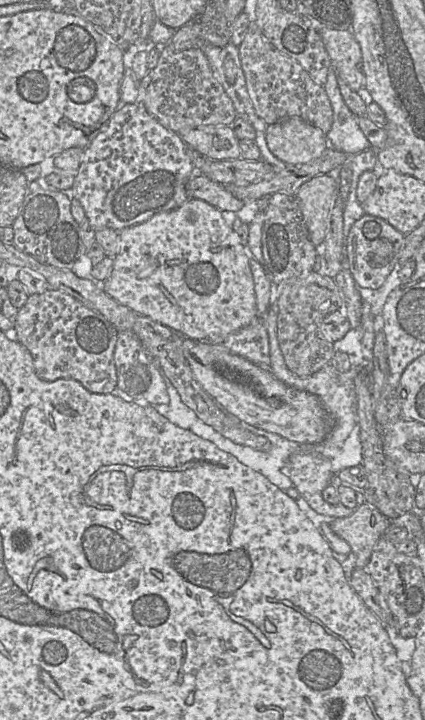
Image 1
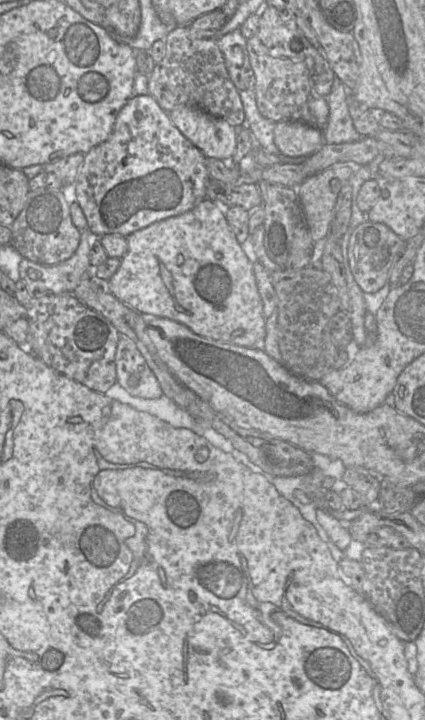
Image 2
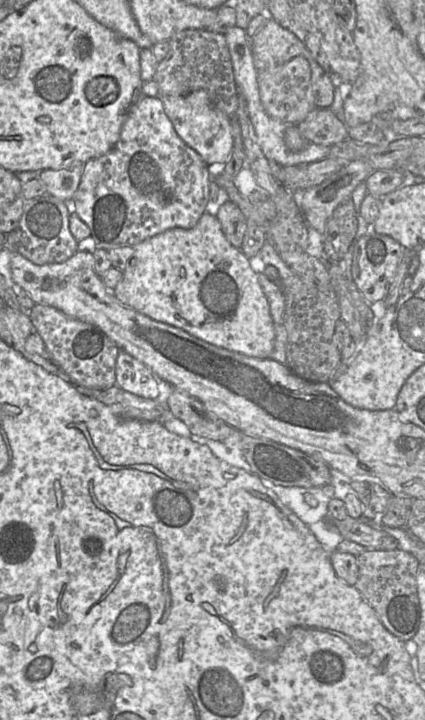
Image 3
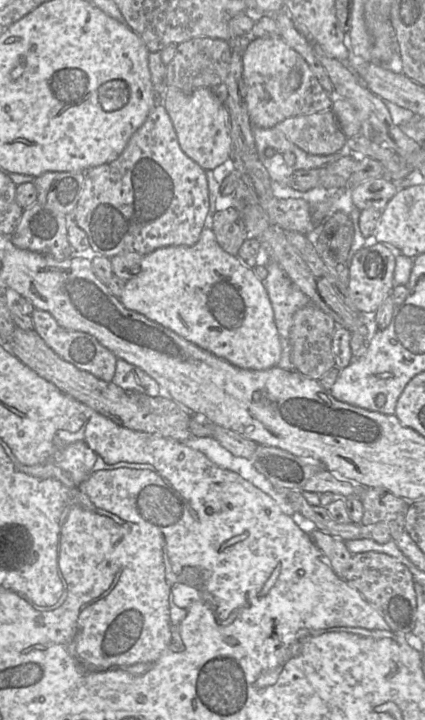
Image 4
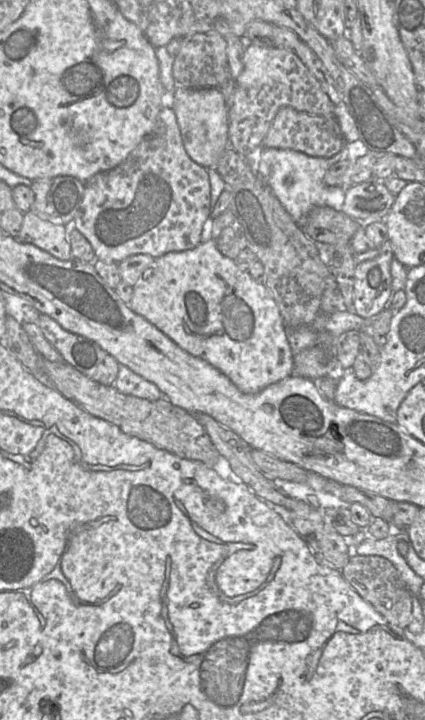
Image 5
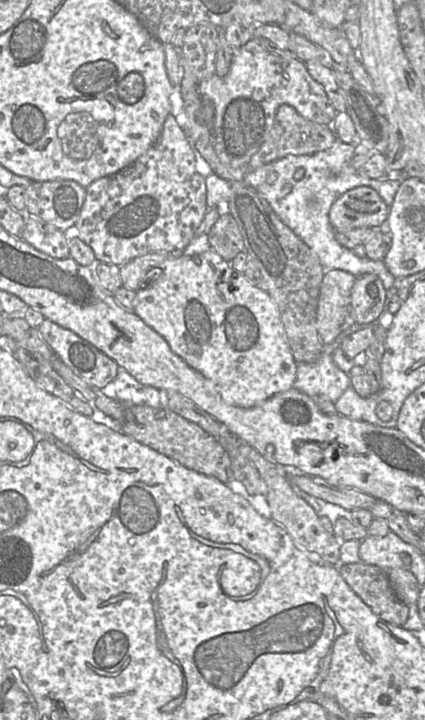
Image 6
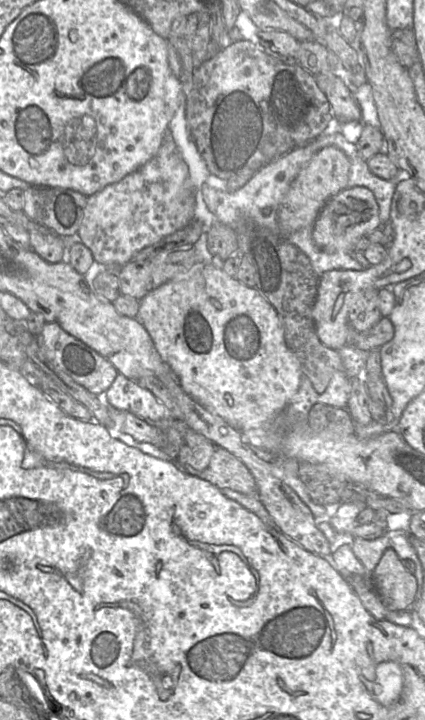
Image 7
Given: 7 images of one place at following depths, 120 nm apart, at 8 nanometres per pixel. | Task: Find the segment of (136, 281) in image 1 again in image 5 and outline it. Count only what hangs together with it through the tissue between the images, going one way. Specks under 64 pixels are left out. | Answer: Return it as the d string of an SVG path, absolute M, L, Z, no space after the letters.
M212 239L199 243L195 248L179 252L169 252L156 258L151 267L152 274L142 278L133 286L133 295L128 303L129 308L158 328L174 343L188 354L206 361L222 373L239 391L245 394L255 394L264 388L293 375L293 353L286 337L286 328L280 314L279 307L270 290L264 283L256 282L247 270L241 270L234 260L223 256Z

